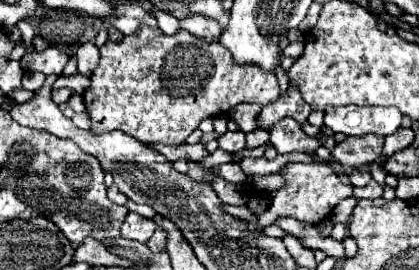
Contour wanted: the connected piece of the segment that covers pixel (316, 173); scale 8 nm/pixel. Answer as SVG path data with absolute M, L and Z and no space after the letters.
M288 164L288 166L284 166L282 174L284 174L284 178L286 178L286 184L284 184L284 188L280 188L278 192L268 192L270 204L268 204L268 208L266 208L264 214L258 214L258 226L268 226L268 224L272 224L276 218L280 218L280 216L292 216L292 218L298 218L298 220L308 222L308 224L318 224L318 222L322 222L324 218L330 216L330 212L334 210L334 206L336 206L342 198L352 196L352 186L350 186L350 184L344 184L344 182L342 182L328 166L324 166L324 164Z

